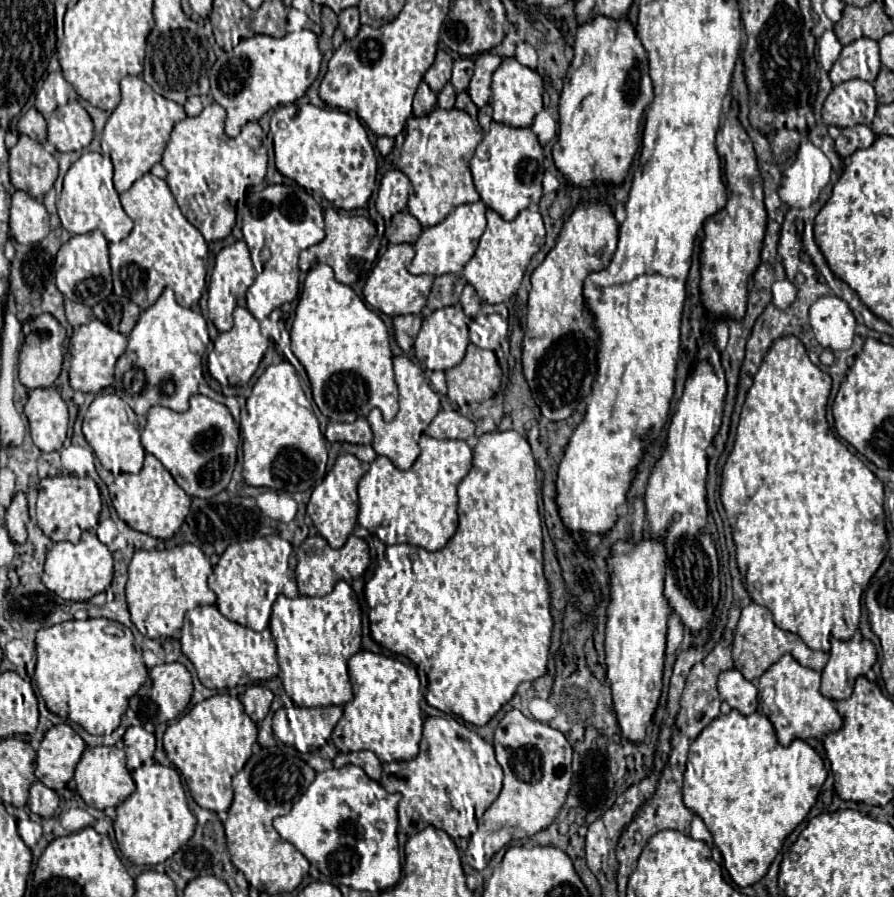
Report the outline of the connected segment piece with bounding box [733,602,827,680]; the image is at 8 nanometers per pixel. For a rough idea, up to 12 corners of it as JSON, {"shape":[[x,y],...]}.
{"shape":[[765,606],[743,608],[735,668],[761,678],[783,654],[817,672],[827,654],[775,626]]}

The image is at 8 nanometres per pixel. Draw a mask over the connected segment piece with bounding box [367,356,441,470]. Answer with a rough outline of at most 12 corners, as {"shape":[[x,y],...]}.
{"shape":[[393,358],[399,412],[371,412],[373,450],[399,470],[419,456],[419,436],[441,404],[423,370]]}

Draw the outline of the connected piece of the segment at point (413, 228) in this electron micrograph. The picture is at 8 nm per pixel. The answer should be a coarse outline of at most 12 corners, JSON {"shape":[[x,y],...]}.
{"shape":[[405,210],[391,218],[391,244],[413,244],[423,226]]}

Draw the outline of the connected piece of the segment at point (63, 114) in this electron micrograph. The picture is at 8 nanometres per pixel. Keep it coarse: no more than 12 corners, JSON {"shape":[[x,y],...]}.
{"shape":[[79,102],[47,120],[47,142],[59,152],[93,140],[91,116]]}

